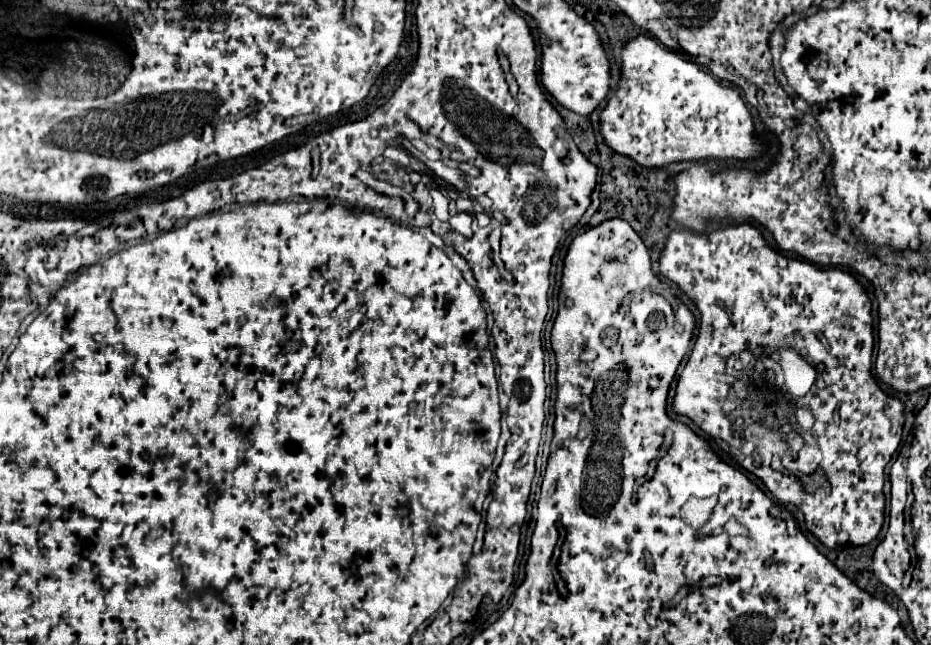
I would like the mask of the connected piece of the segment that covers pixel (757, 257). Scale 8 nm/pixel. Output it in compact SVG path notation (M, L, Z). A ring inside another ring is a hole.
M742 223L736 227L720 227L712 229L710 233L692 233L688 229L670 231L666 245L660 253L660 275L676 283L682 289L682 293L698 307L698 313L702 317L694 349L676 383L674 411L692 419L706 435L710 435L716 443L724 445L724 449L728 449L728 453L736 457L736 463L742 465L746 471L754 473L780 503L792 503L800 507L800 511L804 513L806 529L824 547L860 547L874 541L884 523L884 467L902 441L904 403L884 393L872 375L872 303L864 287L858 281L854 281L856 277L850 277L850 273L844 269L820 269L808 261L784 257L764 241L762 233L758 245L758 229L750 223ZM818 331L824 333L830 345L828 351L816 339L814 333ZM788 335L794 335L798 353L810 365L816 367L818 377L824 381L824 389L820 391L820 399L814 411L816 425L810 431L802 433L804 447L798 453L798 457L782 461L782 465L786 465L784 469L792 477L786 477L786 473L776 473L772 469L774 453L788 453L788 447L778 439L772 427L766 427L768 423L762 423L762 419L756 423L746 423L742 415L730 419L730 413L724 413L728 391L734 381L730 379L730 375L724 373L726 361L742 353L744 349L754 349L764 343L786 345L784 339ZM834 413L838 413L838 423L834 421ZM818 469L826 473L828 485L818 485L818 481L814 481L812 475L818 473Z

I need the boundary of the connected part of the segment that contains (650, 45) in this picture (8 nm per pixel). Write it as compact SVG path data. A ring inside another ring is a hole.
M648 35L624 43L620 81L600 111L604 143L646 169L680 161L760 159L768 147L754 133L754 119L738 91L724 87L698 65L668 51Z

